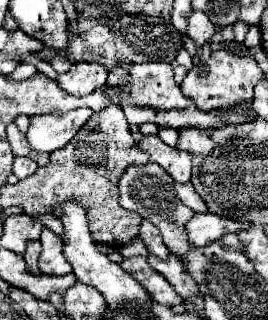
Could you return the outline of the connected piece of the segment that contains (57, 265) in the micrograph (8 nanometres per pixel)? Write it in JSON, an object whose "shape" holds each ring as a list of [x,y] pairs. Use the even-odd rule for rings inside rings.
{"shape":[[[42,229],[42,255],[40,255],[40,271],[46,275],[68,275],[72,273],[72,265],[68,265],[66,257],[64,257],[64,247],[62,247],[62,239],[50,231],[50,229]]]}

